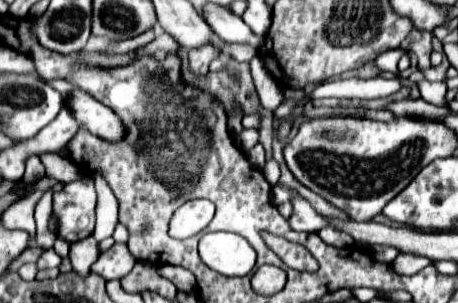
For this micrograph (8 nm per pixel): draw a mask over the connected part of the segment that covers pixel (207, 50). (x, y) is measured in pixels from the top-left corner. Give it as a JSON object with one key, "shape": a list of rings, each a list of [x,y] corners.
{"shape":[[[204,46],[202,50],[190,50],[188,52],[188,60],[190,60],[190,70],[196,74],[196,76],[200,76],[200,78],[204,78],[206,74],[208,74],[208,64],[214,60],[214,58],[218,58],[218,50],[214,50],[214,46]]]}

